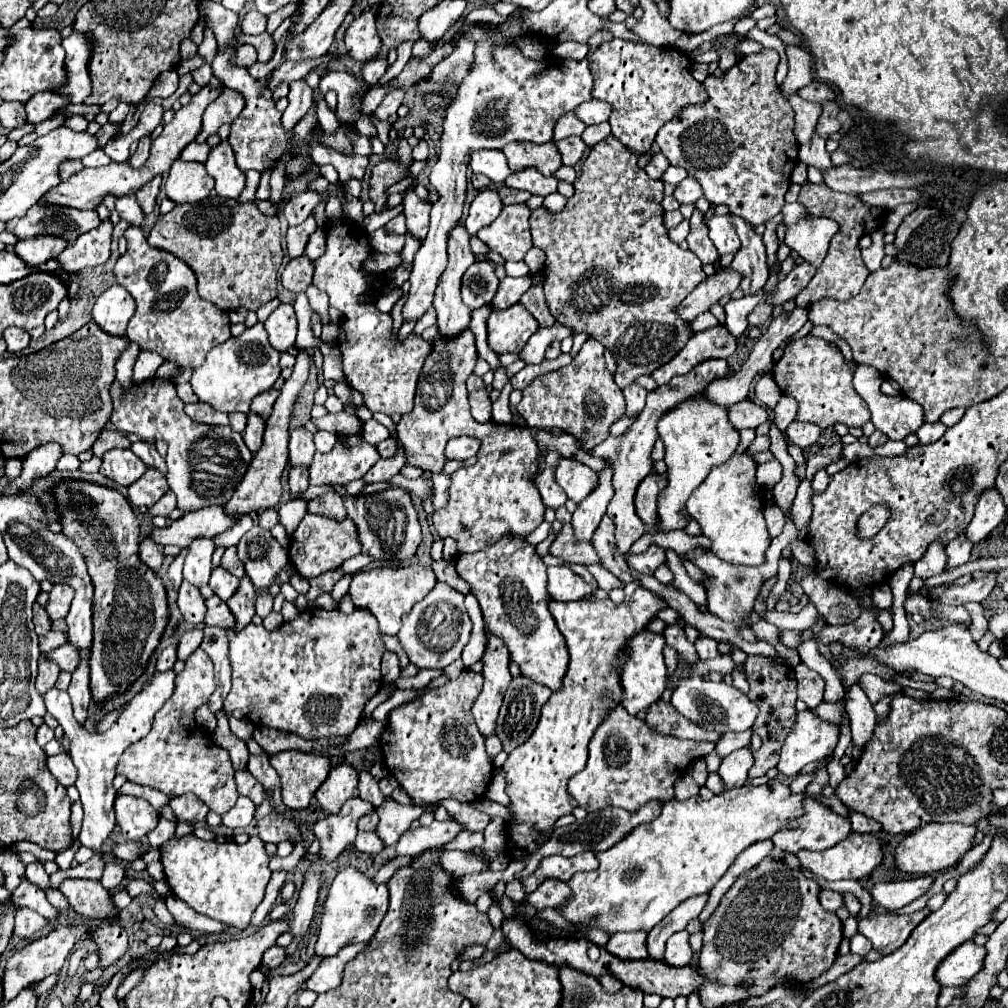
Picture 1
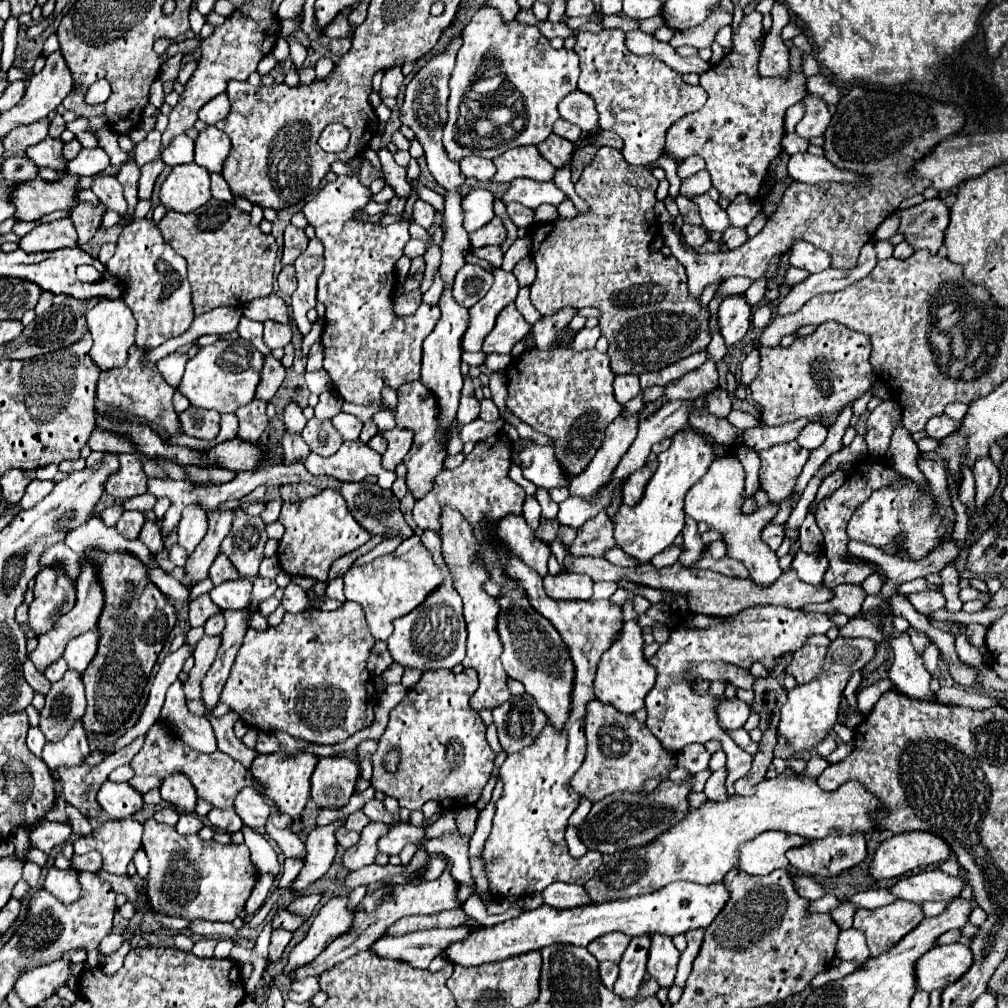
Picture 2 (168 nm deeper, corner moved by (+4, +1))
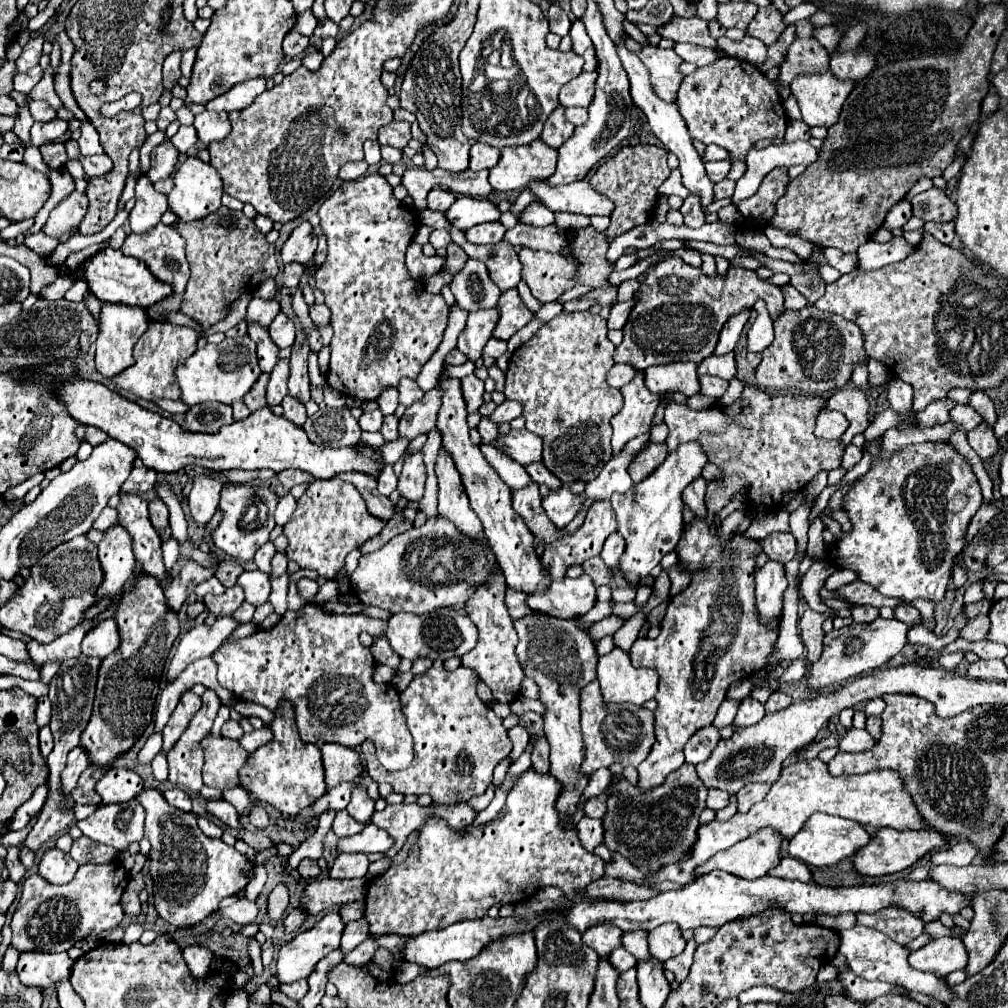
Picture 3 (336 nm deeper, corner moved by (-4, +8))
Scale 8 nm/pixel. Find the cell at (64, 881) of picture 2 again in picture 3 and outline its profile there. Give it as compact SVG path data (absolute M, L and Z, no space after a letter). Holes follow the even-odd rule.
M54 847L54 849L44 853L38 867L40 867L40 875L46 881L50 881L54 885L64 885L64 883L70 883L74 879L80 865L70 855L62 853L60 849Z

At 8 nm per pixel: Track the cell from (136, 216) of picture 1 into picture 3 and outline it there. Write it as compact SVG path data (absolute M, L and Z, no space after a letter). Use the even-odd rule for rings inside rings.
M96 155L96 157L88 157L82 163L84 171L88 177L104 177L106 173L112 171L112 161L106 155Z

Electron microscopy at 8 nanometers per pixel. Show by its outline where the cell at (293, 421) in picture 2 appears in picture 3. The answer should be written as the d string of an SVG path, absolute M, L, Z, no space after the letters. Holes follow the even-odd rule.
M304 341L302 345L294 345L292 357L290 357L290 381L288 381L288 395L296 397L300 403L308 403L310 401L310 379L308 379L308 367L306 367L306 359L308 359L308 341Z

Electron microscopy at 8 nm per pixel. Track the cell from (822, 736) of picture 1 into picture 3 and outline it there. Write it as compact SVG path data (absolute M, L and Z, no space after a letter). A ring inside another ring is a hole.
M878 617L872 623L852 623L850 627L834 629L824 637L822 657L812 665L808 675L808 689L820 691L826 687L842 685L848 679L854 679L868 669L878 669L888 663L896 653L906 645L906 633L912 625L904 625L898 619L882 619Z

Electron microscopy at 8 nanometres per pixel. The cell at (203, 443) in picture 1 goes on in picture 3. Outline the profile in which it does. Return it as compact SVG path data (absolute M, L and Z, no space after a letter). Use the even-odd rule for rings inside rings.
M150 323L146 333L134 345L134 365L112 377L114 385L130 391L136 397L158 401L158 399L178 399L180 387L176 381L178 365L196 351L198 333L190 327L180 327L172 323Z

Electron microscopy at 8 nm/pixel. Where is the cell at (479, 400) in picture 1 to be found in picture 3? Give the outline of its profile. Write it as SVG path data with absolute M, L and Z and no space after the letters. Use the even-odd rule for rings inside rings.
M468 375L462 379L462 389L464 389L464 401L468 405L468 413L474 413L480 409L482 393L484 393L484 381L480 381L476 375Z

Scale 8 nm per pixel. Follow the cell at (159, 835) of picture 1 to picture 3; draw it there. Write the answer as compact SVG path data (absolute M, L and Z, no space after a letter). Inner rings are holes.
M176 787L166 789L166 791L164 791L164 799L166 799L170 805L174 805L176 809L182 809L182 811L192 811L192 801L190 801L190 795L188 795L188 793L184 793L182 789L176 789Z

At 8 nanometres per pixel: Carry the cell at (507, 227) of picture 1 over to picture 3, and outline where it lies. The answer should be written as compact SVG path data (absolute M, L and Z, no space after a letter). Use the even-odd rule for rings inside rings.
M500 221L480 223L480 225L474 225L472 229L466 229L466 239L476 245L488 245L488 243L500 243L504 233L506 233L506 227Z

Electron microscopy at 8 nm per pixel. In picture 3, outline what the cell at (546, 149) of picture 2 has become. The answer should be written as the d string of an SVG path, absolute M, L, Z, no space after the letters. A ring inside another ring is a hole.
M560 107L560 109L556 109L556 113L552 113L552 117L548 117L540 139L546 145L550 145L552 149L560 149L560 145L568 137L572 137L572 133L574 133L574 125L564 119L564 107Z

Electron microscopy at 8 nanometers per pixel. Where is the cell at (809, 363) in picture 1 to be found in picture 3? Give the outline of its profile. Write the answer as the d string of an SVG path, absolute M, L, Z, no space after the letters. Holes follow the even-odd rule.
M814 305L800 311L786 311L774 323L774 333L776 339L762 351L762 363L756 367L756 383L762 391L826 397L850 383L856 365L868 363L864 333L852 321L824 313Z

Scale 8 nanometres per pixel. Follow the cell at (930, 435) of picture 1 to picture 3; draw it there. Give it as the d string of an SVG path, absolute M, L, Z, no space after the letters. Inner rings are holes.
M956 405L950 411L950 421L954 425L960 425L964 431L972 431L976 425L982 423L982 417L970 405Z

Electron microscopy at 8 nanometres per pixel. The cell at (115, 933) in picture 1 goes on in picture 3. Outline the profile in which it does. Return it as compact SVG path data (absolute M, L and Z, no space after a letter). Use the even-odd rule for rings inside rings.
M120 861L106 865L80 865L78 875L68 885L52 885L40 875L28 875L12 917L12 947L18 953L58 953L68 951L80 939L118 927L124 917L120 897L126 885L128 871Z

